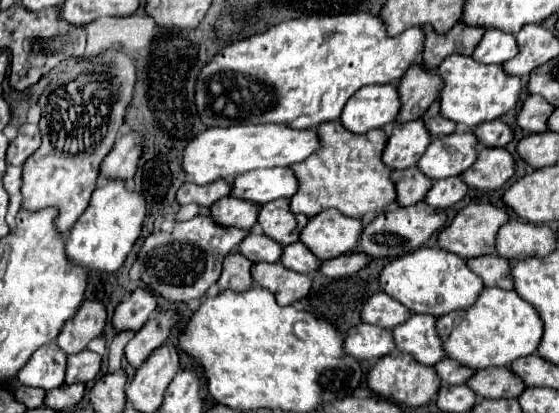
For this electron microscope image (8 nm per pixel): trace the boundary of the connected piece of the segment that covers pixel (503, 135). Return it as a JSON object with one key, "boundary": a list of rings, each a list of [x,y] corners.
{"boundary":[[[501,120],[485,122],[477,128],[473,128],[473,134],[477,134],[479,150],[489,148],[489,146],[505,146],[513,138],[513,130],[507,124],[503,124]]]}

